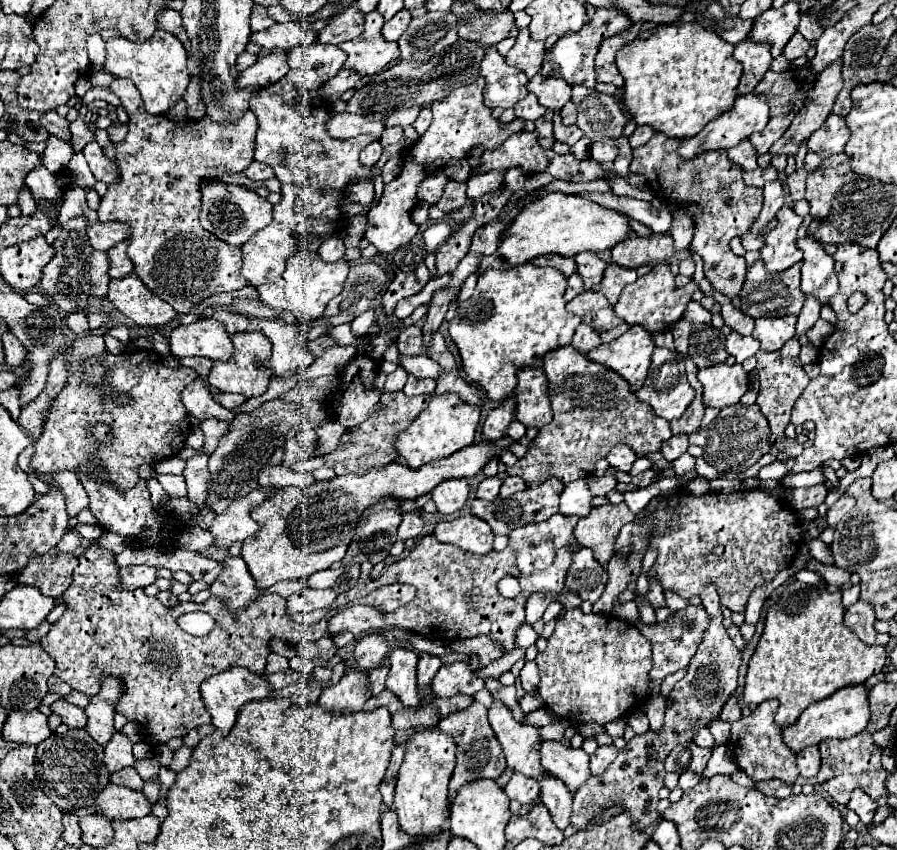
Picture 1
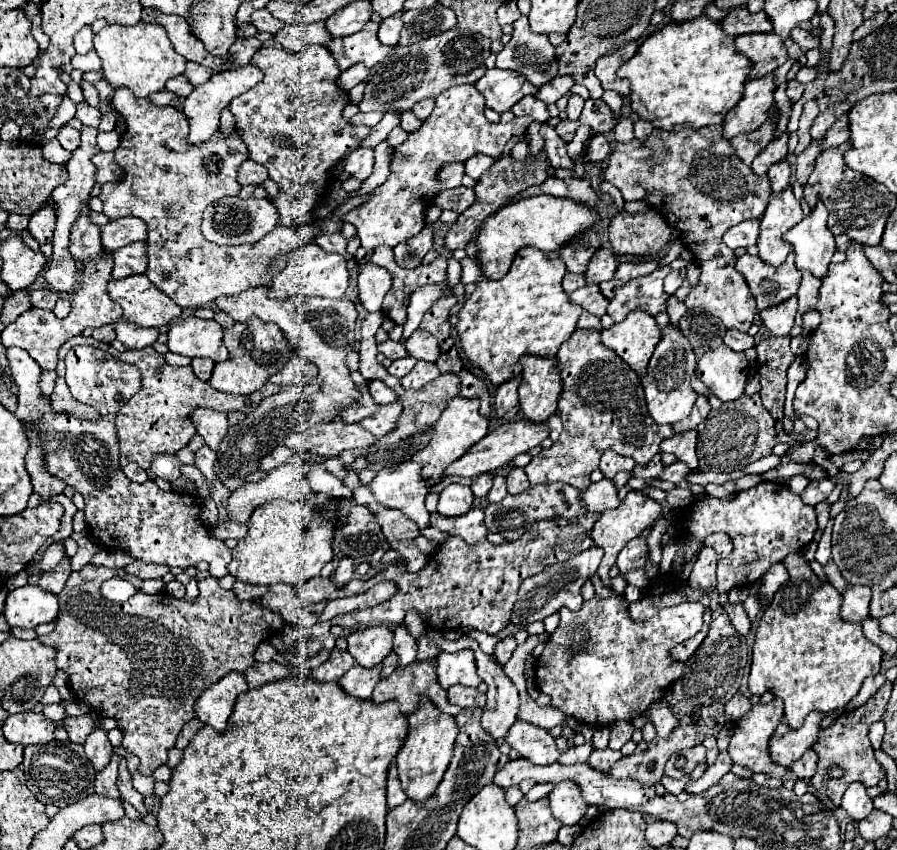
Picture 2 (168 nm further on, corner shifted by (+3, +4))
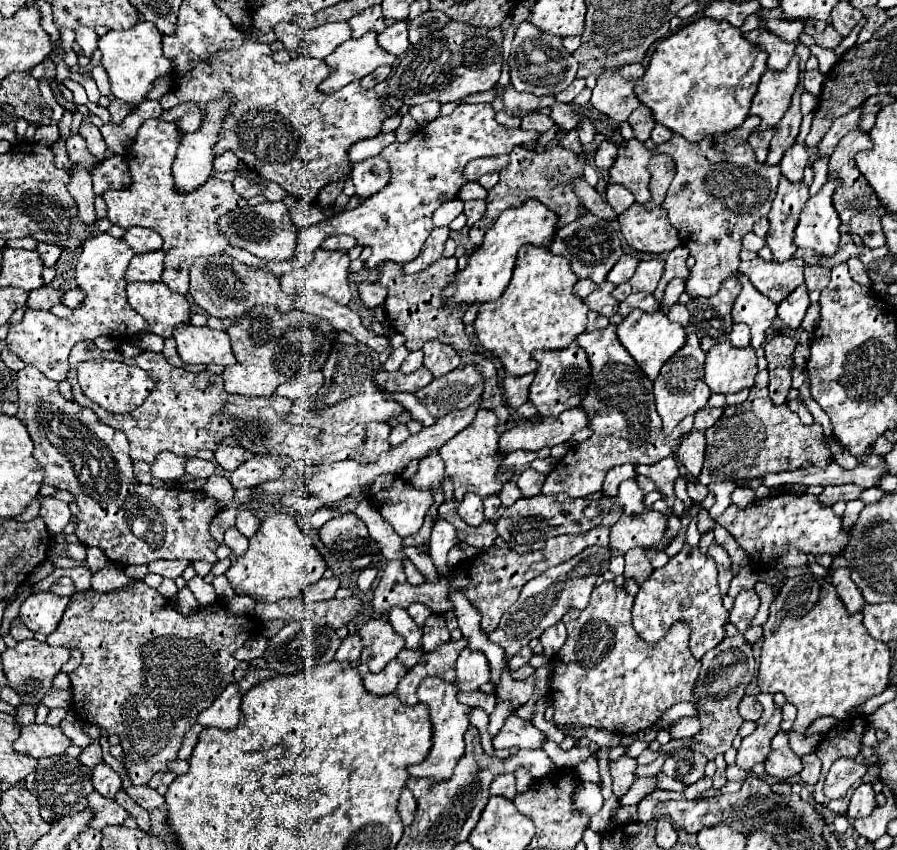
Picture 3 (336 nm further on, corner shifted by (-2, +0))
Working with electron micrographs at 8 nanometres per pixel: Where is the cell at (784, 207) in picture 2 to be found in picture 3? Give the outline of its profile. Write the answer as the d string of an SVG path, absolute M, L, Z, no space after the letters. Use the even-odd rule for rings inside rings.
M787 177L779 181L779 191L777 197L773 199L771 211L767 215L771 227L767 231L767 245L773 251L773 261L783 263L793 257L797 251L797 245L793 243L795 235L795 225L799 223L799 213L809 199L809 187L799 181L791 183Z

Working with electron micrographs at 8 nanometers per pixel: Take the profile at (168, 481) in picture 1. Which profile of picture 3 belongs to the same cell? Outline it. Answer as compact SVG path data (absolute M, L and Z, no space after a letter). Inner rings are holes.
M163 451L159 453L159 457L151 463L151 475L155 479L161 481L171 481L171 479L179 479L185 473L185 463L187 459L171 453L171 451Z

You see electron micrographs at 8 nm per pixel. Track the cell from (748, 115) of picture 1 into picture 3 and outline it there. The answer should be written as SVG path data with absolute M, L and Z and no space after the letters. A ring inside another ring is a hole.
M793 55L789 65L783 71L771 71L767 69L761 77L757 95L753 97L751 113L757 113L761 117L761 125L755 131L771 129L775 127L783 113L791 105L793 91L799 83L799 57Z

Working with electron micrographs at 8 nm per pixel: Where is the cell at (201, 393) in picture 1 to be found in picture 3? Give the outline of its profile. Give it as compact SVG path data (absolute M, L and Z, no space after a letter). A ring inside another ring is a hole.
M219 443L217 451L215 451L215 459L229 473L247 461L243 447L225 447L223 443Z

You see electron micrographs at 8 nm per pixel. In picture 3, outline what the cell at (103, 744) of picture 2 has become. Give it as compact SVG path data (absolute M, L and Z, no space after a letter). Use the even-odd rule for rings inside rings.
M99 763L93 769L93 787L97 793L101 793L107 799L115 799L115 793L121 789L121 777L115 773L107 763Z

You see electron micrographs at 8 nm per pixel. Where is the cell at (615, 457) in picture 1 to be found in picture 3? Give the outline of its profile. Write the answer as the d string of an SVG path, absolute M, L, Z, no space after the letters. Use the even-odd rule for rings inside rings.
M619 465L619 467L613 467L607 477L605 477L605 483L603 483L603 495L605 497L615 497L617 489L619 489L619 483L625 481L625 479L633 479L637 477L633 465Z

